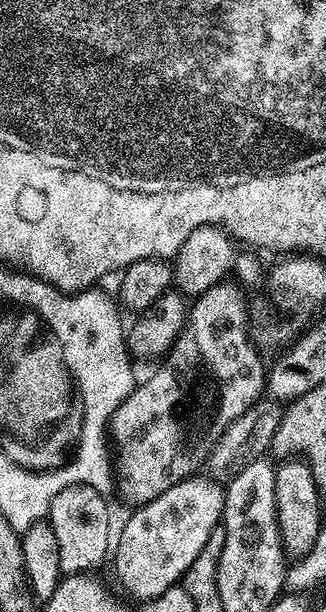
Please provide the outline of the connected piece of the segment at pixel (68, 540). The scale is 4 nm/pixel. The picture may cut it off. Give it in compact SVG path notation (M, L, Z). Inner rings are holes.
M70 484L60 490L52 499L48 517L52 530L56 530L56 542L60 542L60 566L66 574L86 574L107 556L112 548L112 532L110 536L110 508L106 505L107 497L98 493L90 485Z

